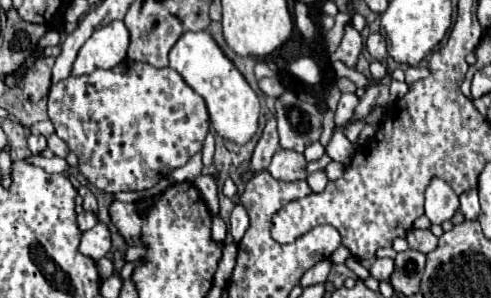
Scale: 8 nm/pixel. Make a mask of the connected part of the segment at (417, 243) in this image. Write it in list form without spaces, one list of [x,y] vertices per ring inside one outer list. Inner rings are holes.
[[[411,229],[407,233],[407,241],[411,249],[417,249],[425,255],[437,247],[437,237],[429,229]]]

